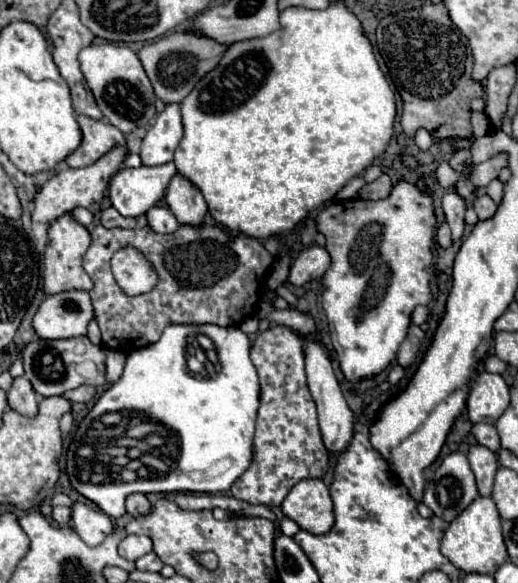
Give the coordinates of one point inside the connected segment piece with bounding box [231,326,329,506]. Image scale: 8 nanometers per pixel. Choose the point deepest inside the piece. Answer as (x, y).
(287, 448)

